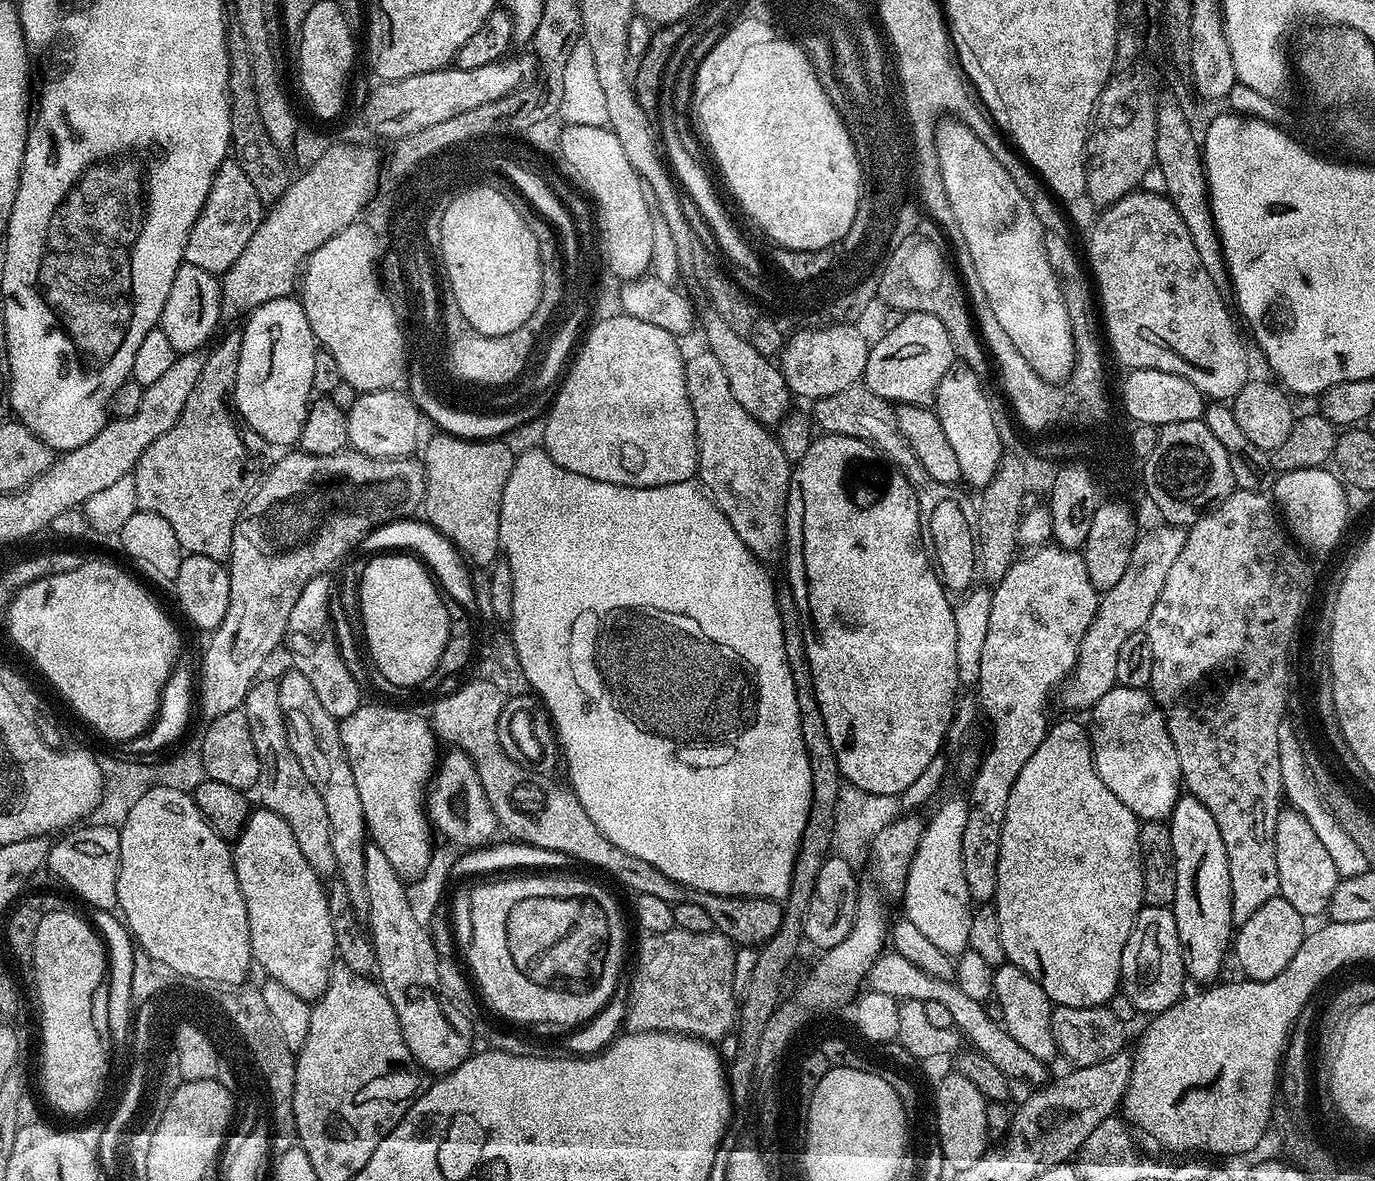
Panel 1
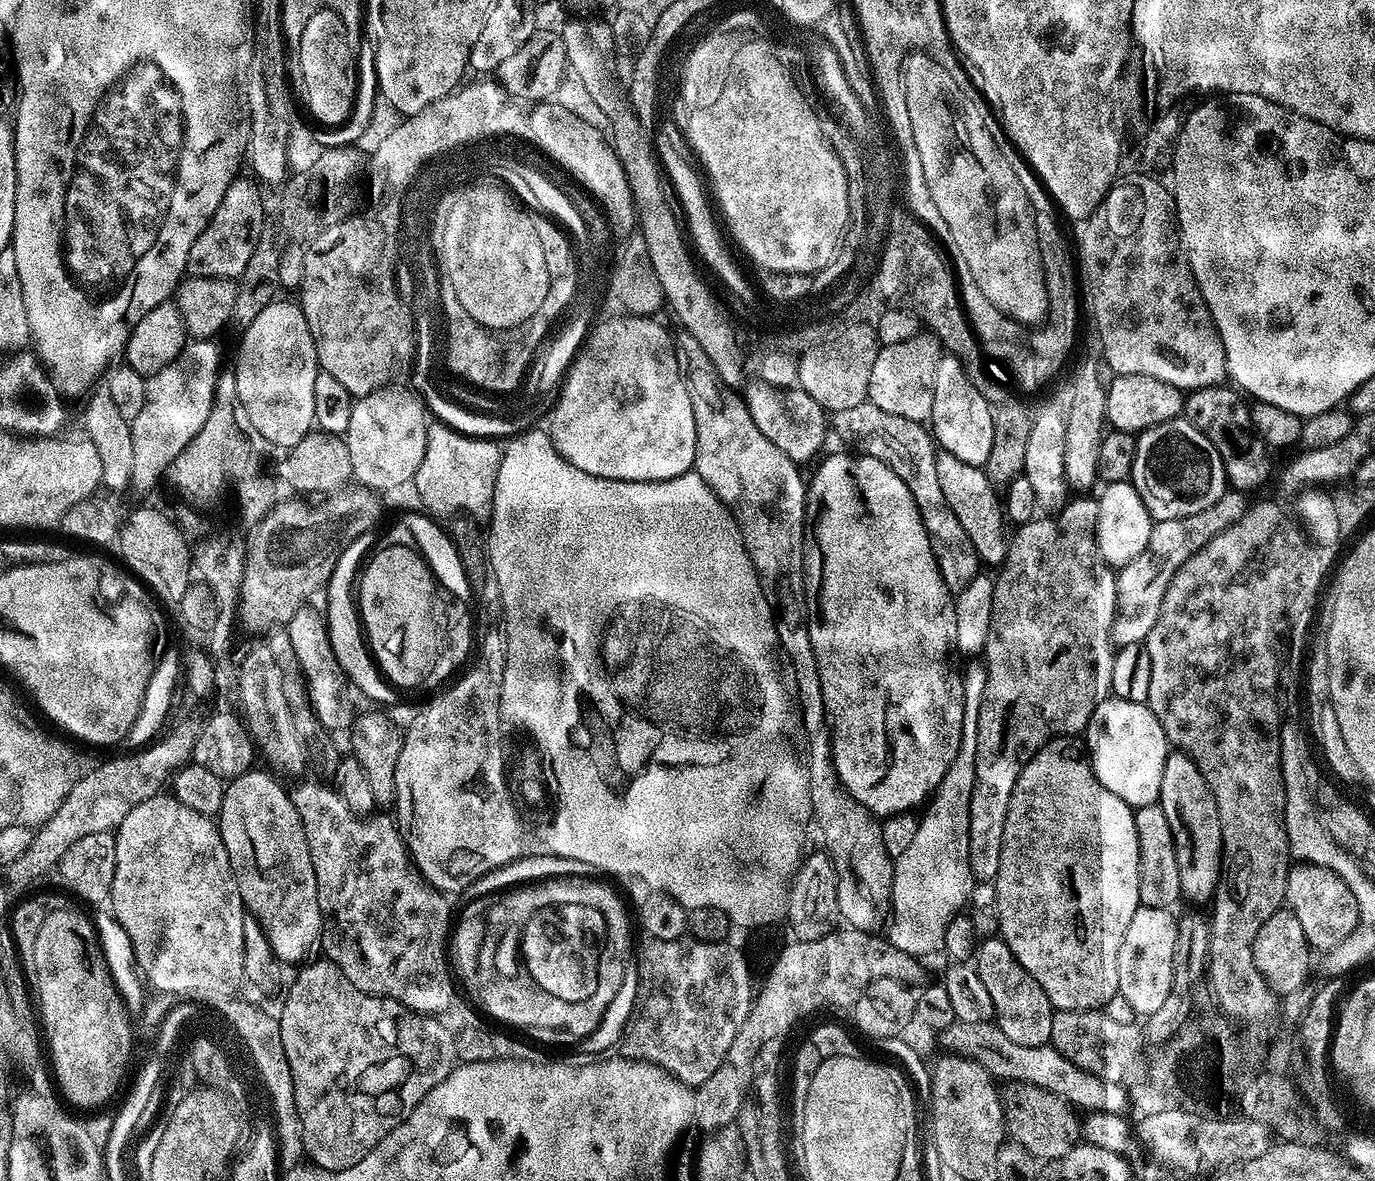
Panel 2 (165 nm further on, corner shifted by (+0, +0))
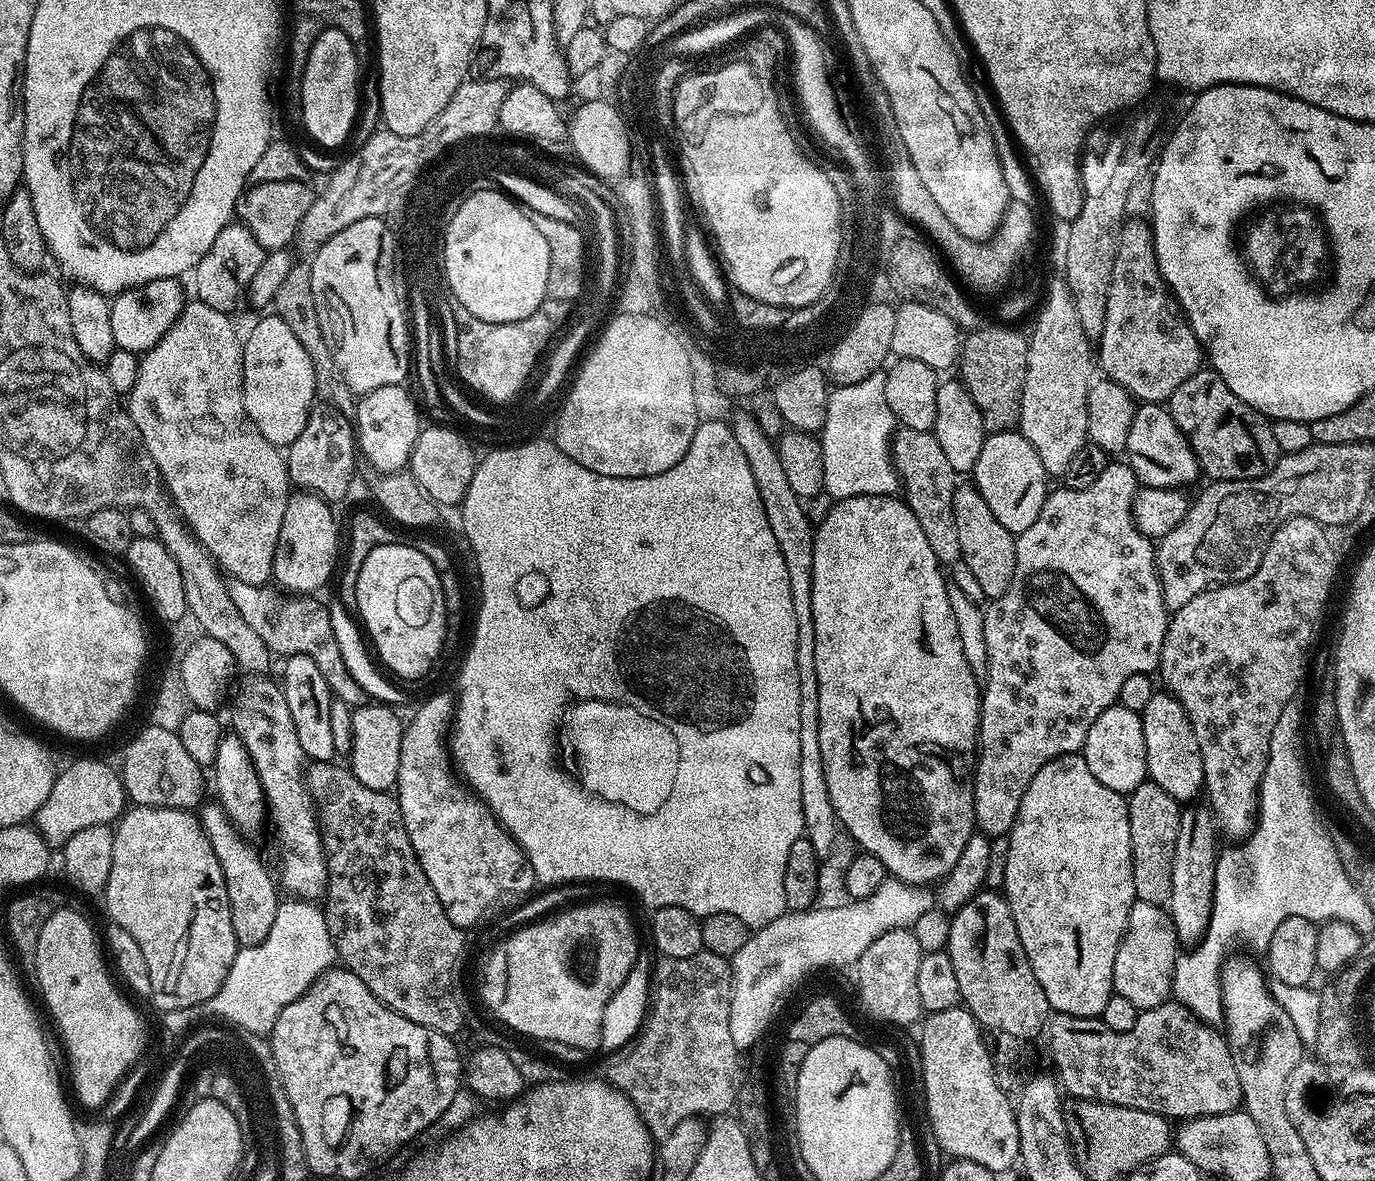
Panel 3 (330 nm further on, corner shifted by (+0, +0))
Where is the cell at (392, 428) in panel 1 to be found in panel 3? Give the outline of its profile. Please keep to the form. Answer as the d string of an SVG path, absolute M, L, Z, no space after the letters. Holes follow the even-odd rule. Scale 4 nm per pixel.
M404 384L394 386L378 386L378 390L370 390L359 397L354 404L354 431L359 455L373 468L376 474L391 474L403 472L409 467L412 451L422 427L420 412L416 409L416 400L407 392Z

